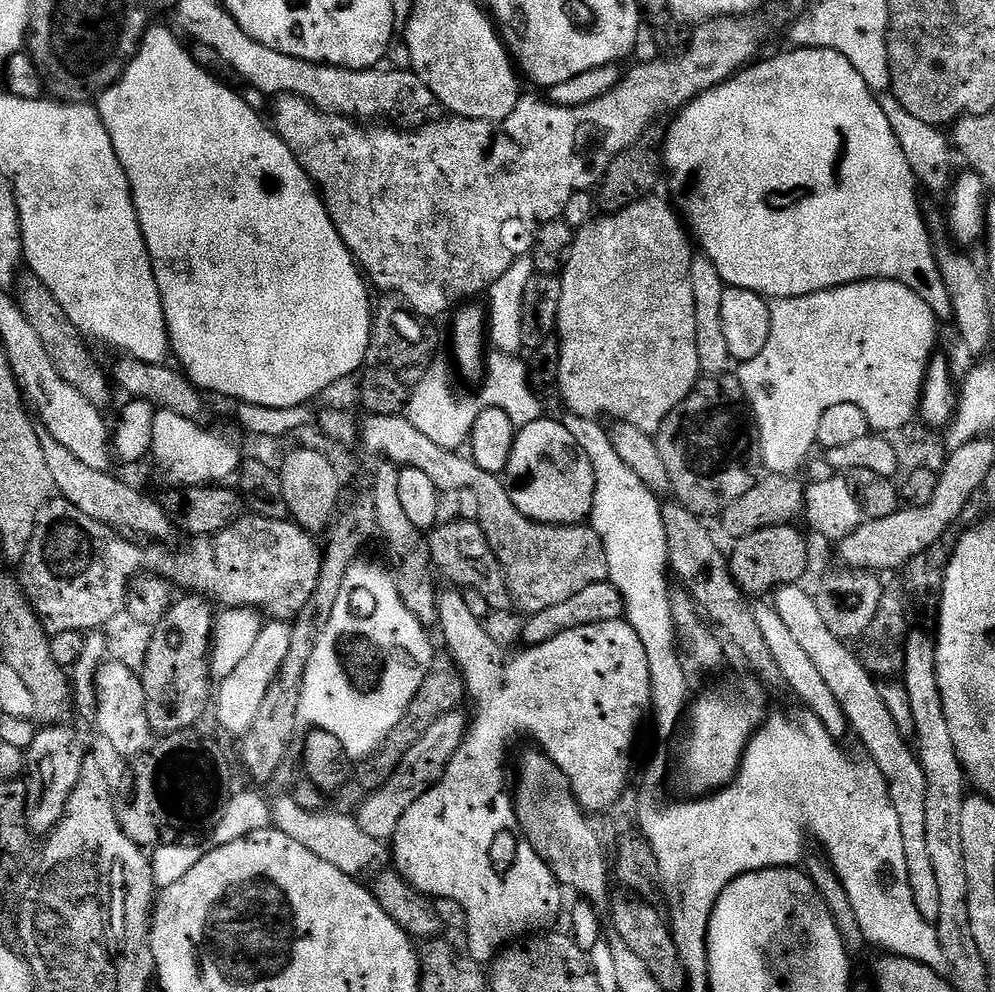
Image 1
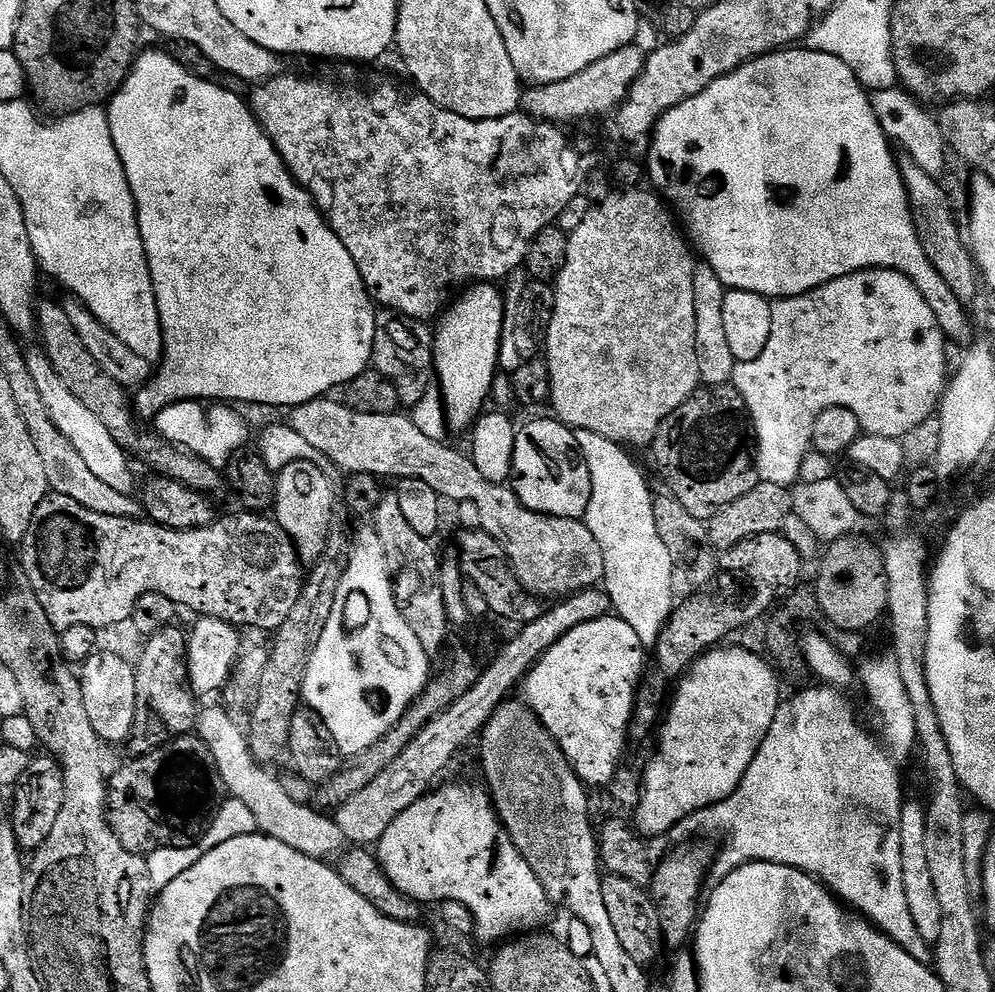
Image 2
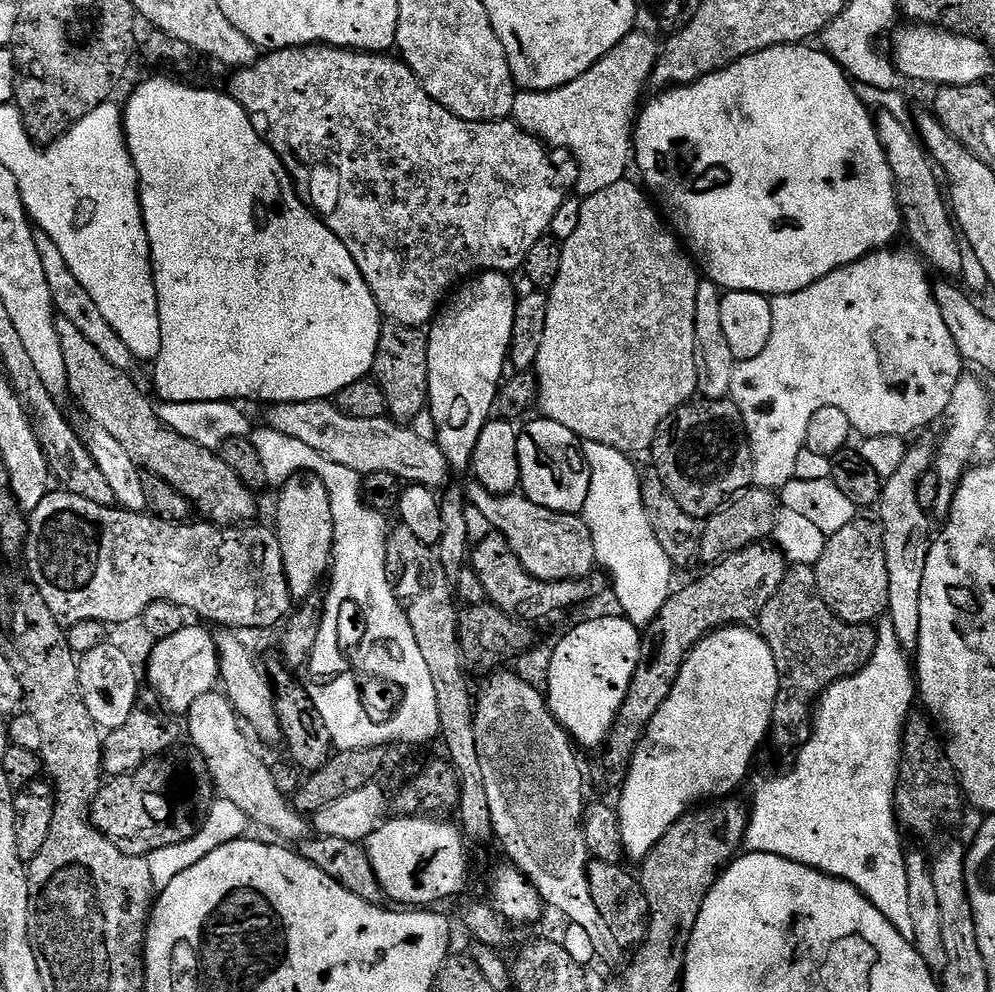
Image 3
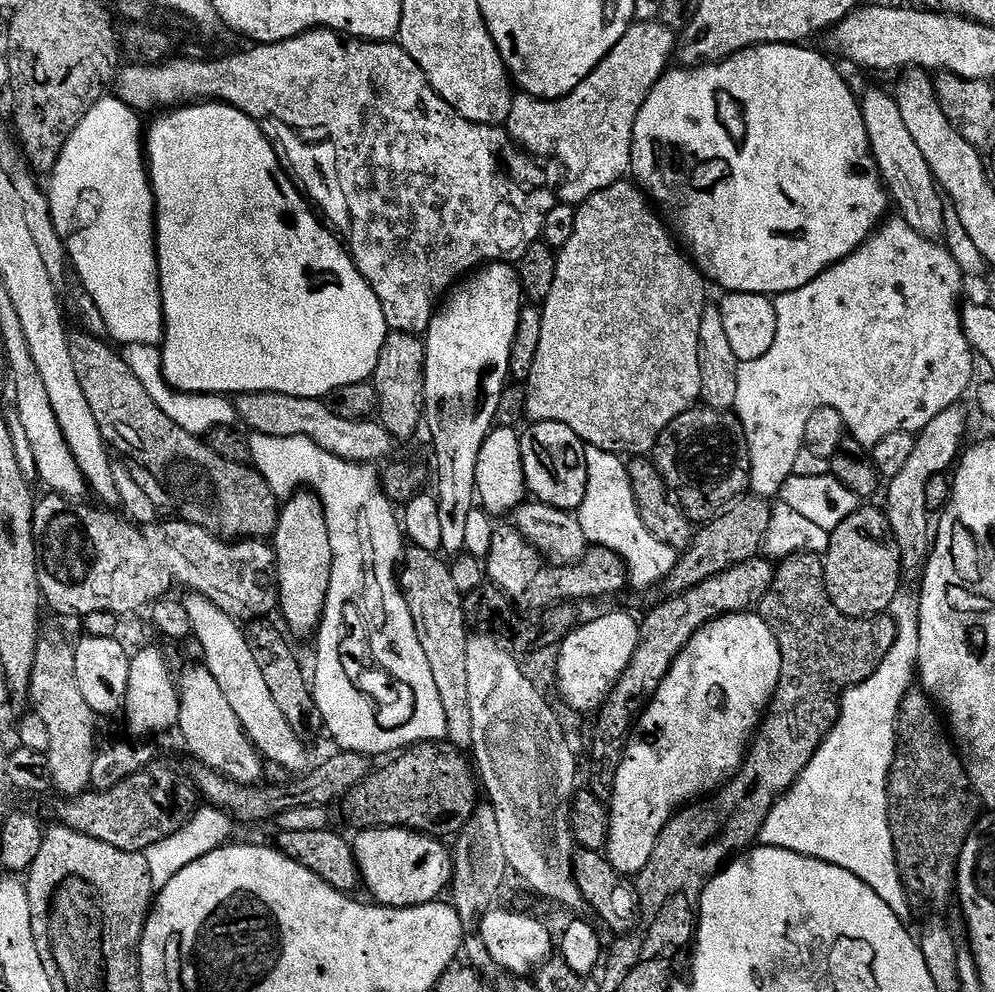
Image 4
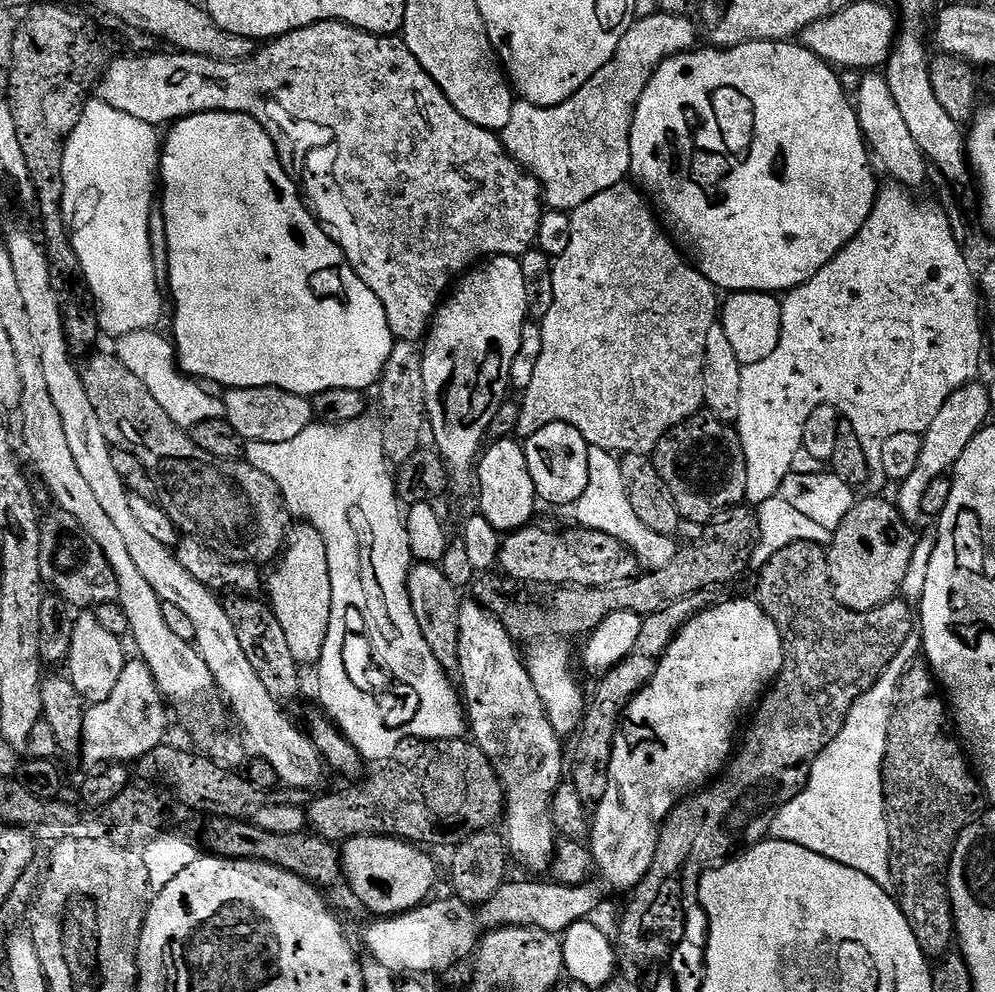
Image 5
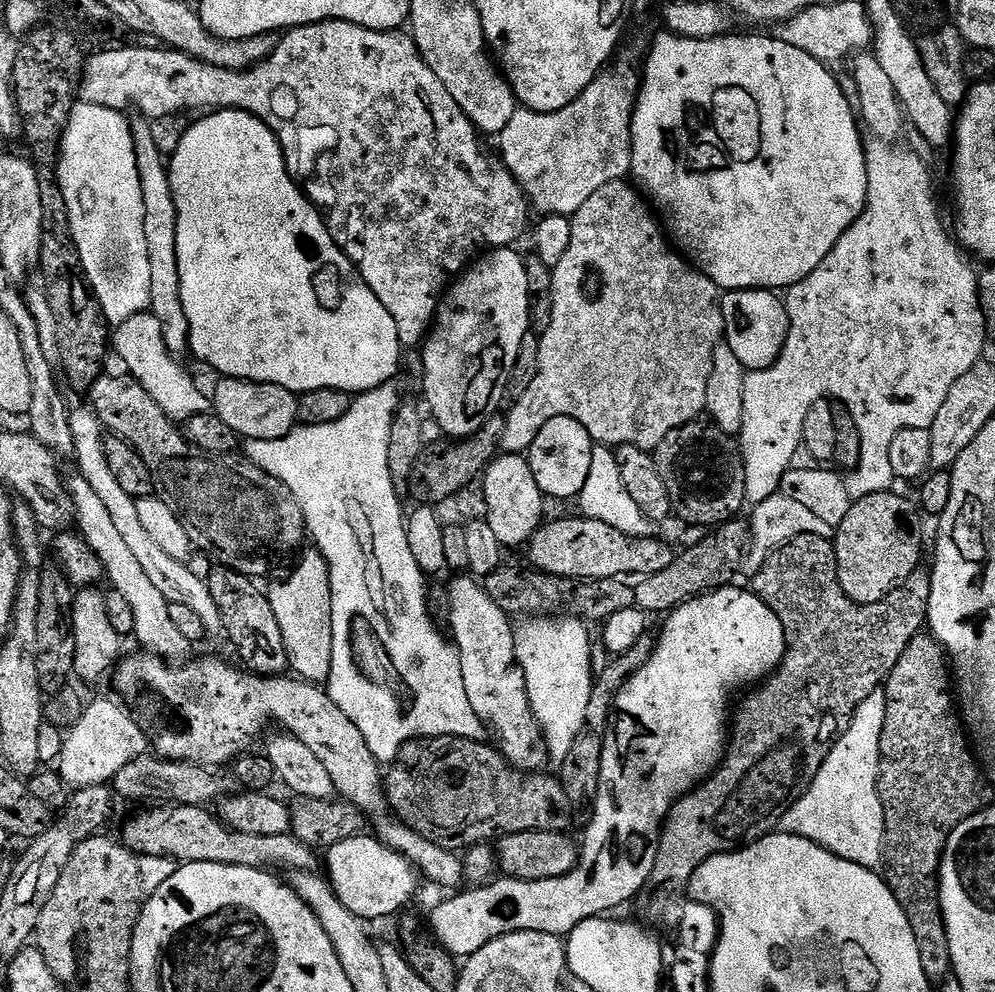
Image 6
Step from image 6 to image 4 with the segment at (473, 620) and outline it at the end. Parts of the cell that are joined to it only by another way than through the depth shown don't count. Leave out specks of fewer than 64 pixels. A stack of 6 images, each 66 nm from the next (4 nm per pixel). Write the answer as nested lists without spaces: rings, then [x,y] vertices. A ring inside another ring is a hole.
[[[472,634],[468,638],[466,667],[470,677],[470,722],[474,722],[470,756],[474,761],[479,783],[486,793],[487,803],[492,804],[497,815],[509,869],[524,879],[524,884],[530,891],[537,892],[564,908],[583,909],[584,895],[582,890],[578,890],[572,865],[578,851],[576,834],[572,830],[572,809],[578,791],[576,756],[572,753],[568,736],[564,733],[555,710],[548,705],[547,698],[536,689],[534,681],[528,680],[527,674],[515,660],[517,657],[499,643],[503,644],[492,634]]]

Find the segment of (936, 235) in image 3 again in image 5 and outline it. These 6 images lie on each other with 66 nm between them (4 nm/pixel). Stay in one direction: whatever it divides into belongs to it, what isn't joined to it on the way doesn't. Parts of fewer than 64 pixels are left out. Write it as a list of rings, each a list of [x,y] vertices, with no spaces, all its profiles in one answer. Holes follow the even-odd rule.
[[[868,70],[863,73],[861,85],[854,95],[854,107],[856,116],[860,119],[860,129],[864,139],[875,159],[884,163],[884,168],[889,172],[891,179],[897,184],[903,184],[909,190],[916,187],[927,178],[930,173],[930,165],[924,159],[924,152],[914,142],[910,130],[906,127],[898,106],[894,102],[894,93],[890,91],[888,80],[876,70]]]

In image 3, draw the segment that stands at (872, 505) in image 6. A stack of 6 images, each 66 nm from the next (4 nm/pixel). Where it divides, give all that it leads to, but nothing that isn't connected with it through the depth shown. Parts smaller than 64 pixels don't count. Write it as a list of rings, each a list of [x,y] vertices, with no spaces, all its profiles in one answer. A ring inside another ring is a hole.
[[[855,518],[837,533],[829,535],[822,558],[814,565],[816,589],[826,606],[847,624],[872,624],[888,610],[890,578],[886,570],[884,530],[875,519]]]

